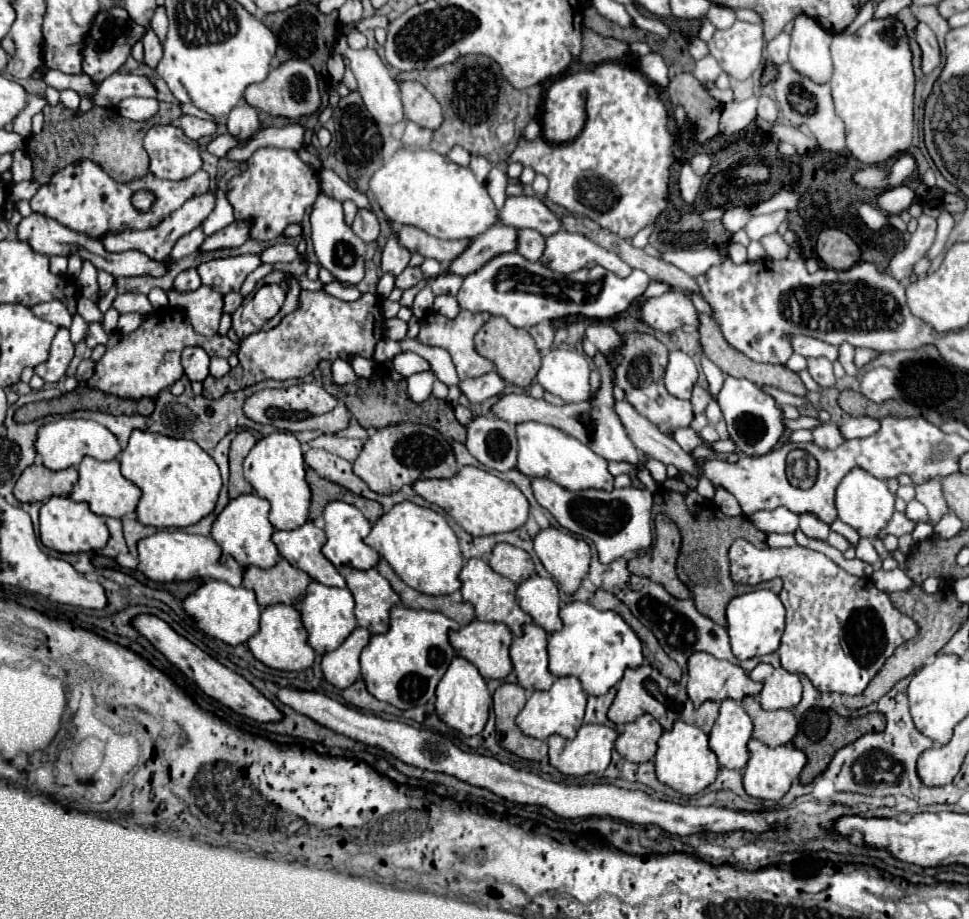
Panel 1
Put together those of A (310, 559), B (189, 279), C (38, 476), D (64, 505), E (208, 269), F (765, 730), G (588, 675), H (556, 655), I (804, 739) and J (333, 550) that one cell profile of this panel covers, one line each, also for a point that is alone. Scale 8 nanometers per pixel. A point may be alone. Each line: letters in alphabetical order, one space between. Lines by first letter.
A
B
C
D
E
F
G H
I
J

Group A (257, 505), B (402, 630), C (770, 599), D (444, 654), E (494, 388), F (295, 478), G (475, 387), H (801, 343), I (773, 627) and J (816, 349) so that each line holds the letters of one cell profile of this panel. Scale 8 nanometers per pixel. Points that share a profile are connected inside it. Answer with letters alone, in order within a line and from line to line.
A
B D
C I
E G
F
H J

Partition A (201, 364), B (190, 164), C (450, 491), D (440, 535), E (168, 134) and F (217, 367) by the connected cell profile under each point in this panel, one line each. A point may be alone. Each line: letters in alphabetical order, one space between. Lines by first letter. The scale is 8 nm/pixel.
A
B E
C
D
F

